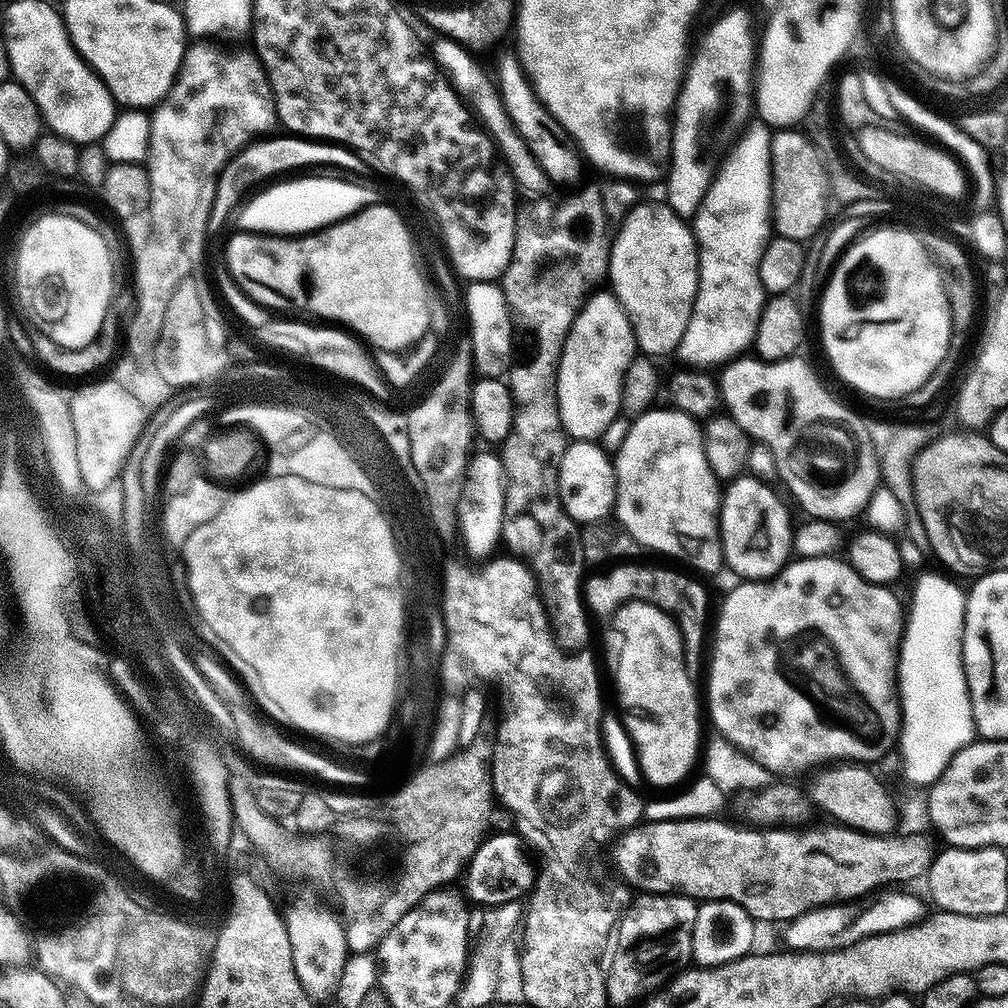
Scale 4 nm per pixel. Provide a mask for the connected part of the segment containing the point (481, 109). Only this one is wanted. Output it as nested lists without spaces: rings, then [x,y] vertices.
[[[447,38],[437,39],[437,43],[432,49],[433,59],[441,69],[447,74],[453,88],[459,93],[464,102],[471,106],[473,113],[477,116],[479,123],[496,143],[496,148],[504,164],[511,170],[512,179],[517,187],[528,192],[527,195],[536,198],[546,198],[550,196],[554,185],[549,176],[540,166],[537,159],[534,158],[525,140],[517,132],[509,112],[505,110],[505,104],[501,100],[500,91],[493,80],[493,77],[475,61],[477,60],[473,53],[467,48],[461,47],[455,40]]]

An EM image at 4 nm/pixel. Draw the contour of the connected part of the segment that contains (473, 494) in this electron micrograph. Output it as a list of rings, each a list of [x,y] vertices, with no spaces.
[[[484,450],[488,452],[480,452],[471,457],[468,461],[468,468],[464,472],[464,485],[462,486],[462,494],[459,496],[459,506],[456,507],[457,527],[459,536],[464,544],[464,549],[469,557],[477,556],[480,562],[487,561],[495,552],[493,552],[496,544],[501,543],[502,533],[504,530],[504,467],[500,461],[499,455],[492,450]]]

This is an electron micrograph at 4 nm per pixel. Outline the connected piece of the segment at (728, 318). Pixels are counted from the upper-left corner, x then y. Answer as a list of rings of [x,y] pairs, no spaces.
[[[763,122],[755,123],[749,123],[743,129],[745,132],[741,131],[727,149],[722,163],[712,177],[706,198],[700,203],[700,209],[694,217],[696,246],[700,250],[700,281],[694,310],[690,314],[690,326],[686,326],[686,334],[682,334],[678,357],[680,356],[684,366],[691,366],[696,370],[712,370],[715,364],[723,366],[743,357],[747,353],[744,351],[753,347],[756,327],[764,309],[766,293],[762,278],[758,278],[758,262],[762,262],[762,250],[770,239],[773,133],[769,125]]]

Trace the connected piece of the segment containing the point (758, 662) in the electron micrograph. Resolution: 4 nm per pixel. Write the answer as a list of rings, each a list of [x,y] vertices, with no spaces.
[[[815,556],[814,558],[796,558],[784,565],[781,572],[777,572],[775,576],[766,580],[750,580],[740,582],[740,585],[729,594],[724,600],[724,605],[720,608],[720,617],[715,617],[714,632],[716,628],[716,641],[710,644],[710,664],[712,660],[712,669],[708,672],[708,700],[706,696],[706,712],[712,715],[712,724],[717,733],[723,735],[737,748],[738,751],[749,756],[754,762],[765,768],[771,774],[781,772],[781,777],[792,778],[795,772],[804,772],[807,768],[819,769],[821,766],[831,765],[833,762],[872,762],[868,760],[880,760],[888,751],[895,749],[898,744],[900,735],[900,697],[898,695],[898,661],[900,658],[900,641],[904,634],[904,626],[906,623],[906,612],[902,607],[900,609],[900,600],[892,593],[891,587],[883,584],[871,584],[866,582],[866,578],[862,578],[856,571],[852,569],[852,565],[847,559],[837,558],[836,556]]]

